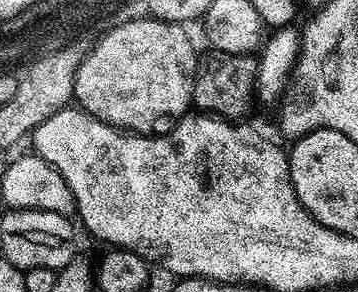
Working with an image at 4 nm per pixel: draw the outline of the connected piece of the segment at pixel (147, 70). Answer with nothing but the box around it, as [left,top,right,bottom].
[73,22,199,135]

